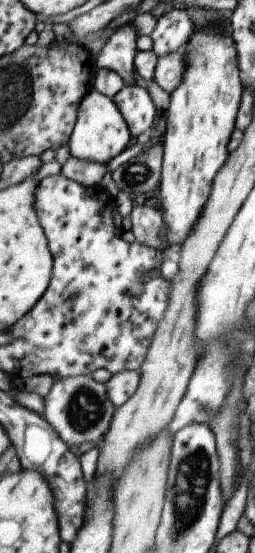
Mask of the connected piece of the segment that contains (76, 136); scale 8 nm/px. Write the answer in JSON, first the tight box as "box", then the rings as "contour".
{"box":[66,88,132,163],"contour":[[[91,88],[79,102],[66,147],[71,157],[90,163],[107,163],[132,143],[127,125],[113,101]]]}

